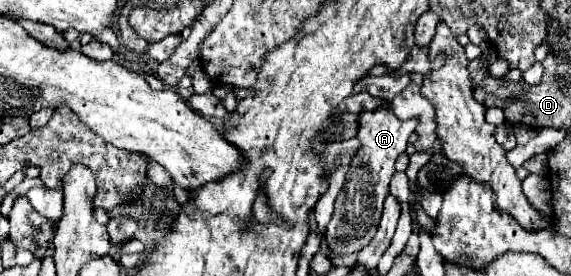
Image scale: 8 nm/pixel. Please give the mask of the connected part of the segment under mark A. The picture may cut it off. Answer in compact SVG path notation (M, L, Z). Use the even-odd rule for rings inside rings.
M381 109L381 111L363 111L359 115L359 133L357 139L361 141L361 149L357 157L351 163L349 175L345 179L345 185L335 201L333 217L325 231L325 241L339 249L339 245L347 245L347 253L357 253L363 247L369 245L369 239L373 239L381 211L383 201L389 195L389 181L395 173L395 161L405 151L409 135L415 131L417 121L399 121L393 115L393 109Z

